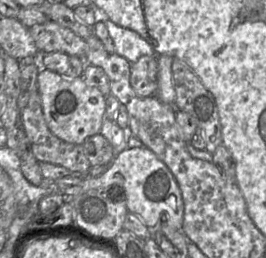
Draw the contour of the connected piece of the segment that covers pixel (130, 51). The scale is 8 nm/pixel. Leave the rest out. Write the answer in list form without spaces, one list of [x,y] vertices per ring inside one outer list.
[[[106,20],[105,25],[115,45],[115,53],[126,58],[131,64],[145,55],[155,55],[155,50],[137,32]]]

